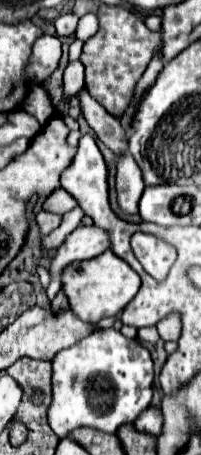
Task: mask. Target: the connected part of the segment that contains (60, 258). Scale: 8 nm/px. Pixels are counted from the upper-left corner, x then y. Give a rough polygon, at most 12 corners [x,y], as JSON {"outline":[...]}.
{"outline":[[78,226],[50,262],[52,300],[60,274],[74,262],[96,258],[110,240],[96,226]]}

